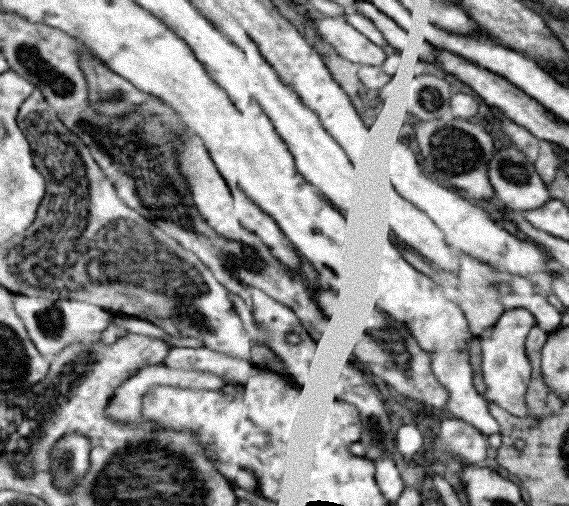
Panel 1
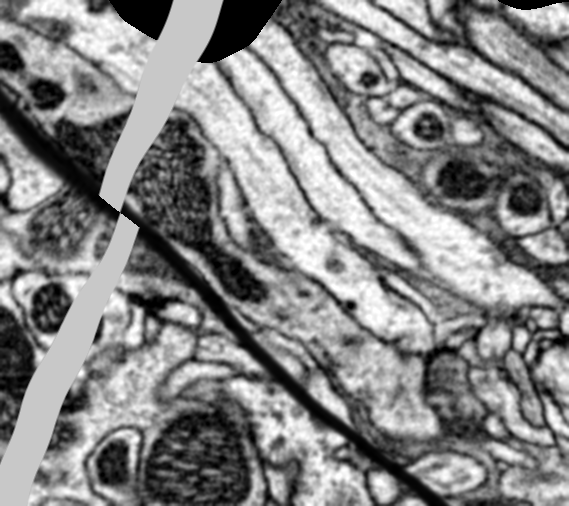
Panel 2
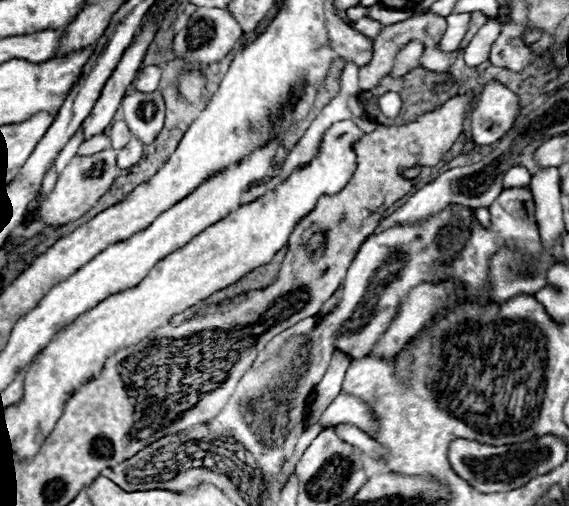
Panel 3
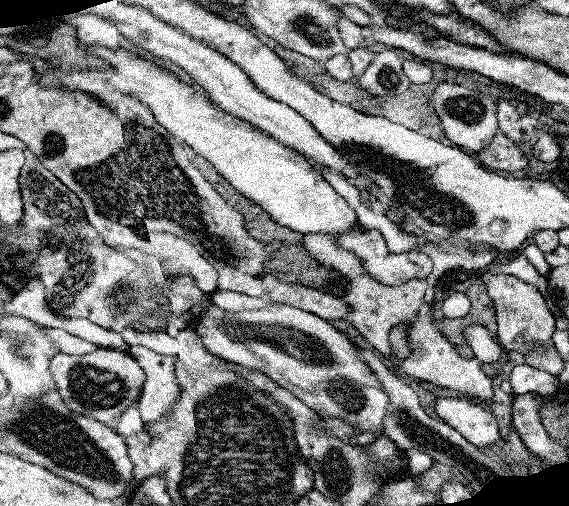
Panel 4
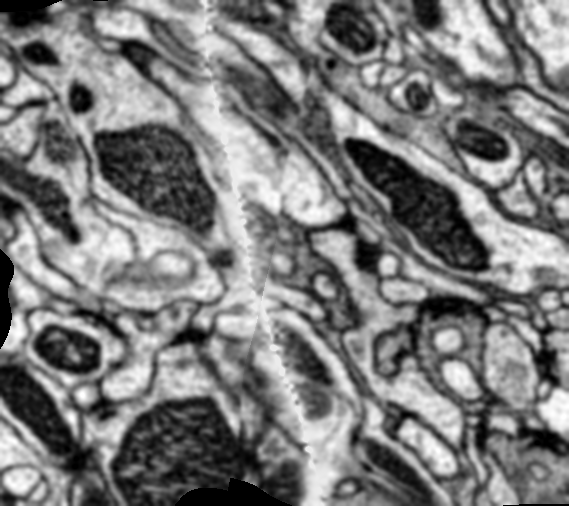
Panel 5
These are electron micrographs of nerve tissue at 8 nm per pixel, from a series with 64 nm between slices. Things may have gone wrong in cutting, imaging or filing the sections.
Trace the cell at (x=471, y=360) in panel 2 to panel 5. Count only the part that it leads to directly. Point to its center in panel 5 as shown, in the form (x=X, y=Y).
(x=510, y=359)

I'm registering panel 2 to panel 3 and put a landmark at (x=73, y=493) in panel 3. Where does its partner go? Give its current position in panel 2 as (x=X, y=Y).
(x=0, y=72)

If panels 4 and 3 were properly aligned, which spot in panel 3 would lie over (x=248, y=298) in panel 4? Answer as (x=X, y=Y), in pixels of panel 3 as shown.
(x=339, y=291)

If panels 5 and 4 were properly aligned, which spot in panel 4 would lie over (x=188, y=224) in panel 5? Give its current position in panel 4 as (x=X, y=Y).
(x=176, y=219)

